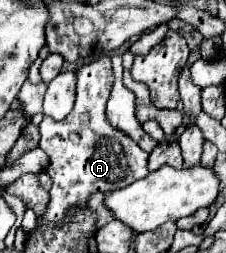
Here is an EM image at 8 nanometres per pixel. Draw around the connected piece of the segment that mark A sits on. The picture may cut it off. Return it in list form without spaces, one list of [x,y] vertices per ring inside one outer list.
[[[100,56],[76,70],[76,102],[72,112],[64,120],[52,120],[44,116],[40,122],[40,148],[48,154],[50,166],[46,172],[52,178],[50,202],[42,216],[36,218],[38,224],[64,224],[68,210],[88,208],[88,198],[96,192],[110,194],[114,190],[126,188],[134,180],[148,176],[148,154],[122,130],[114,128],[104,114],[114,74],[110,66],[110,56]]]

